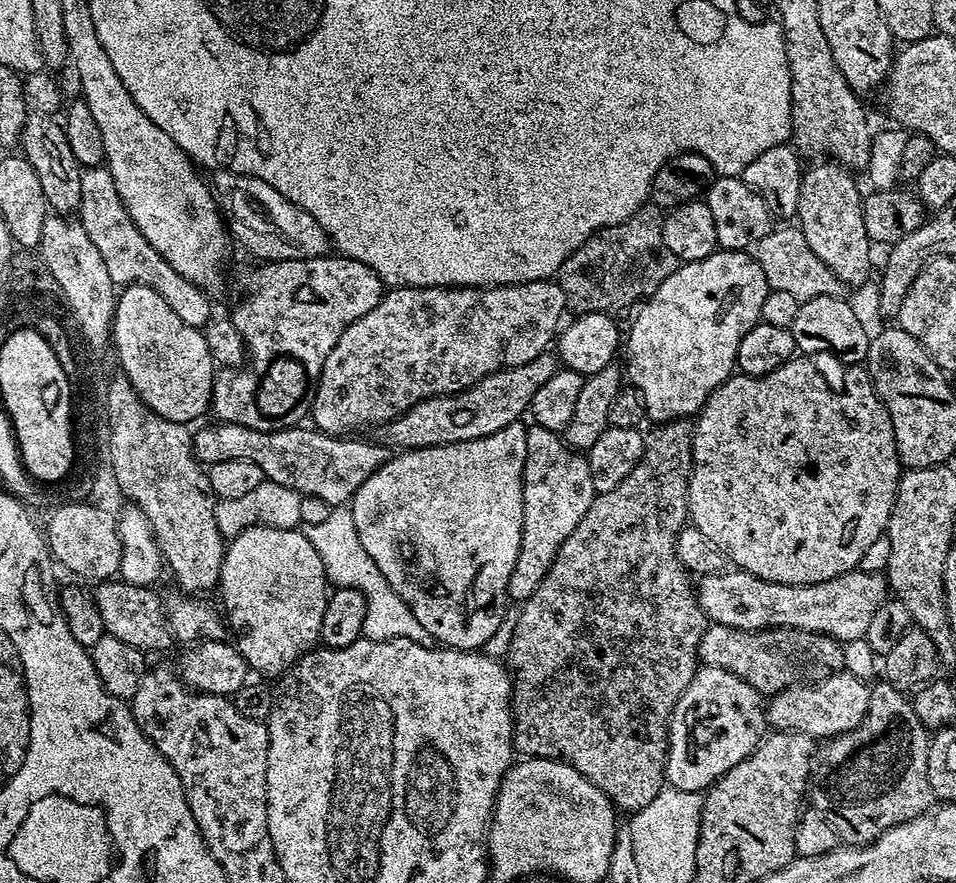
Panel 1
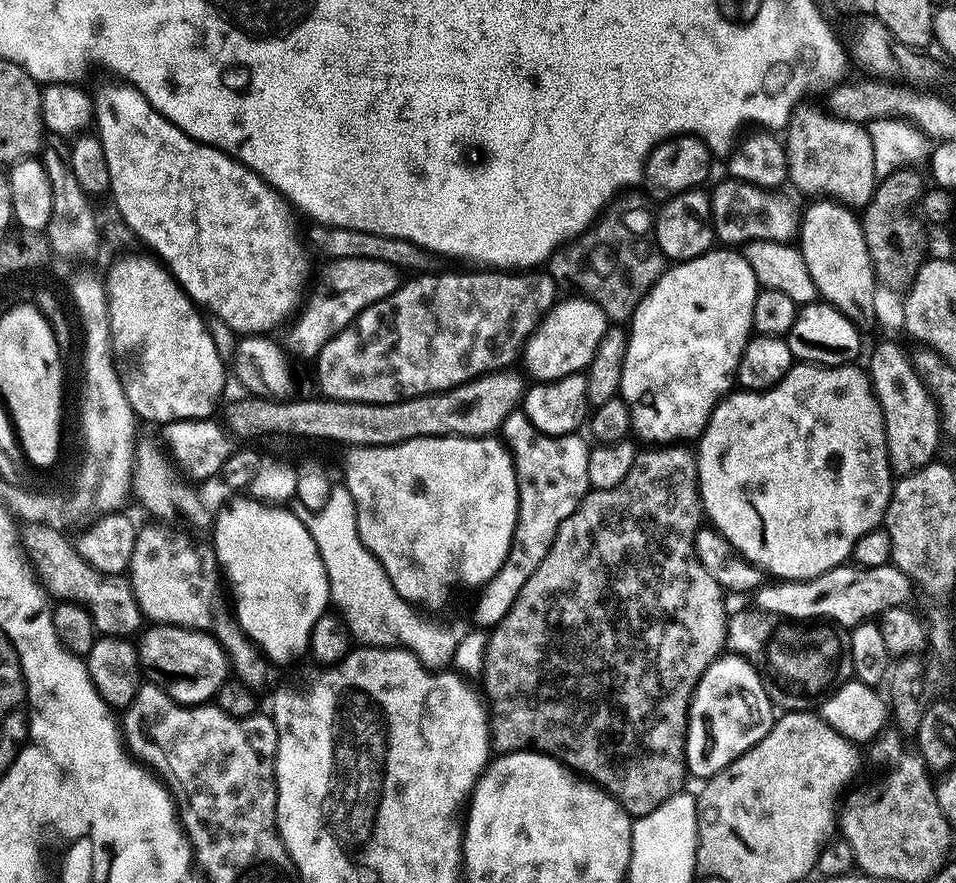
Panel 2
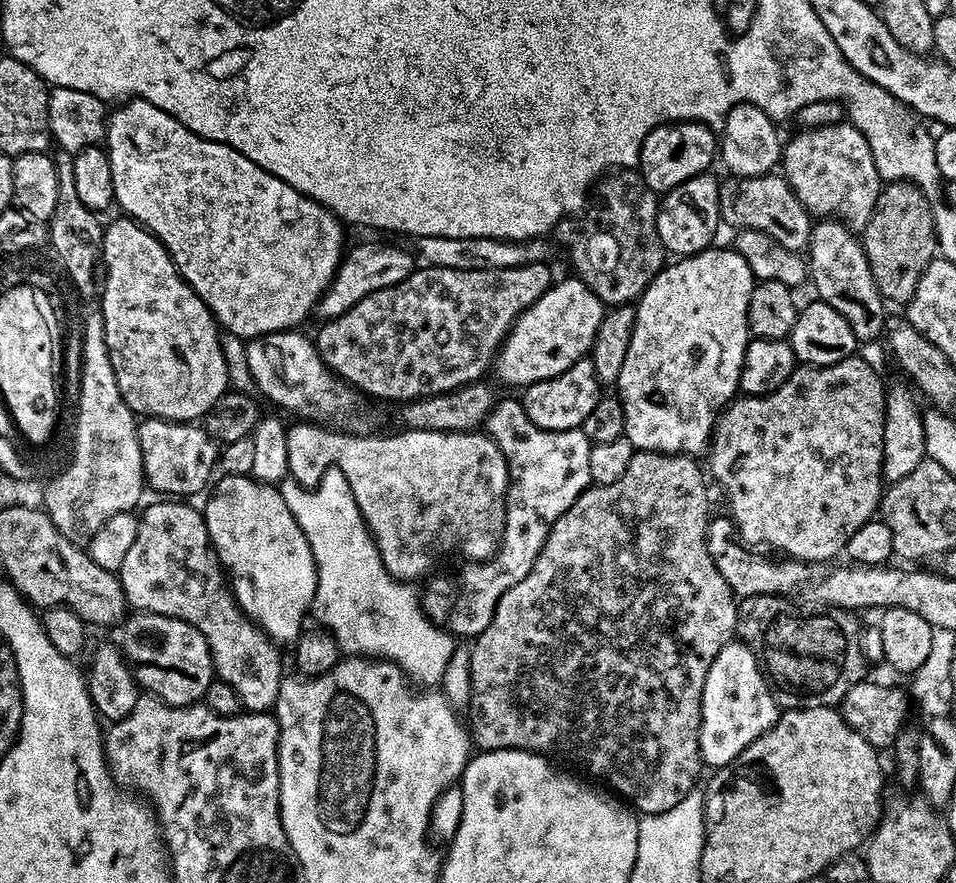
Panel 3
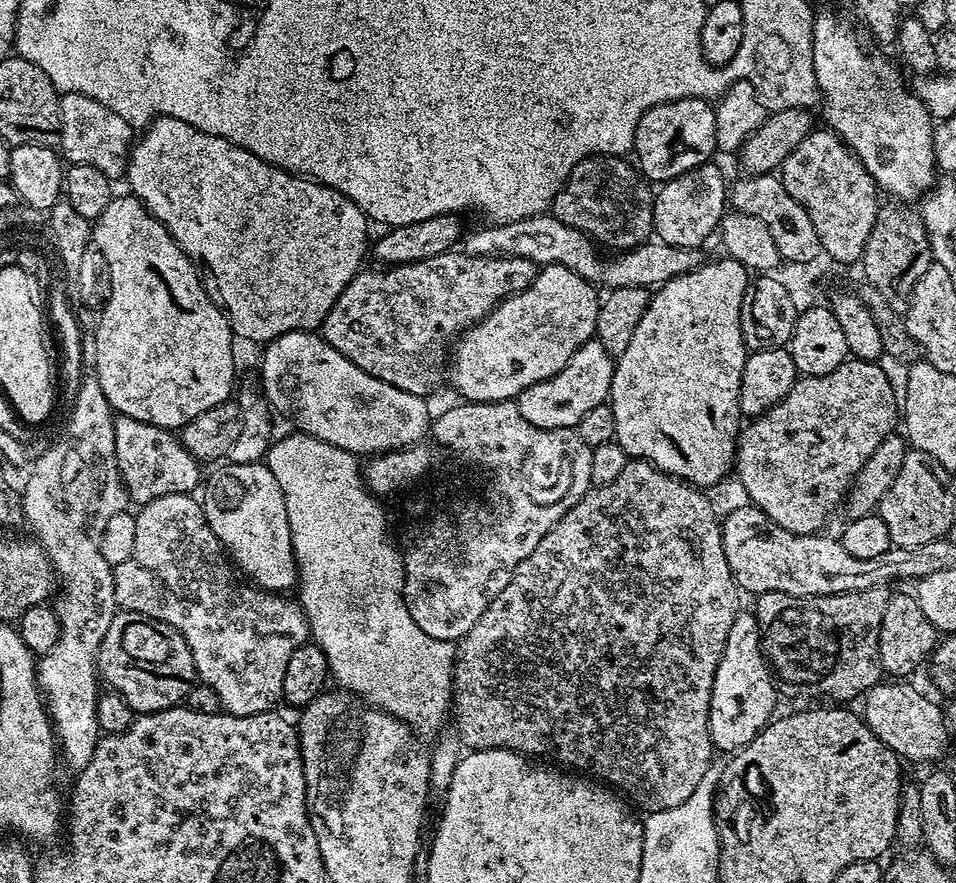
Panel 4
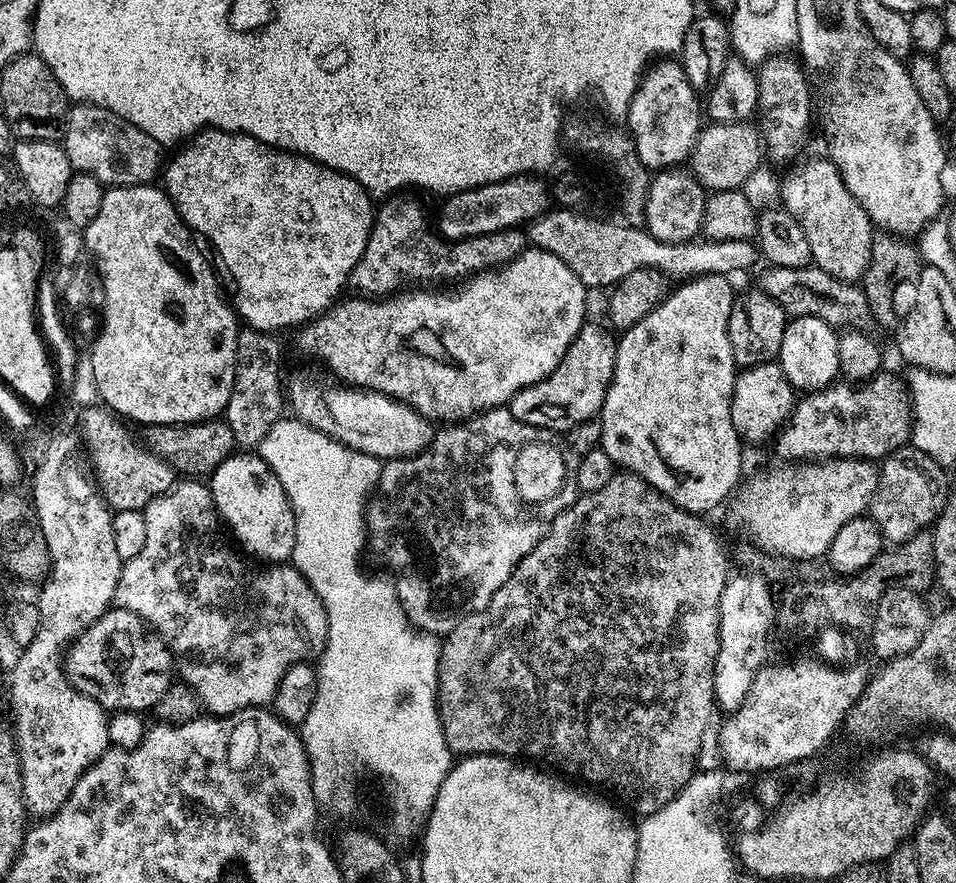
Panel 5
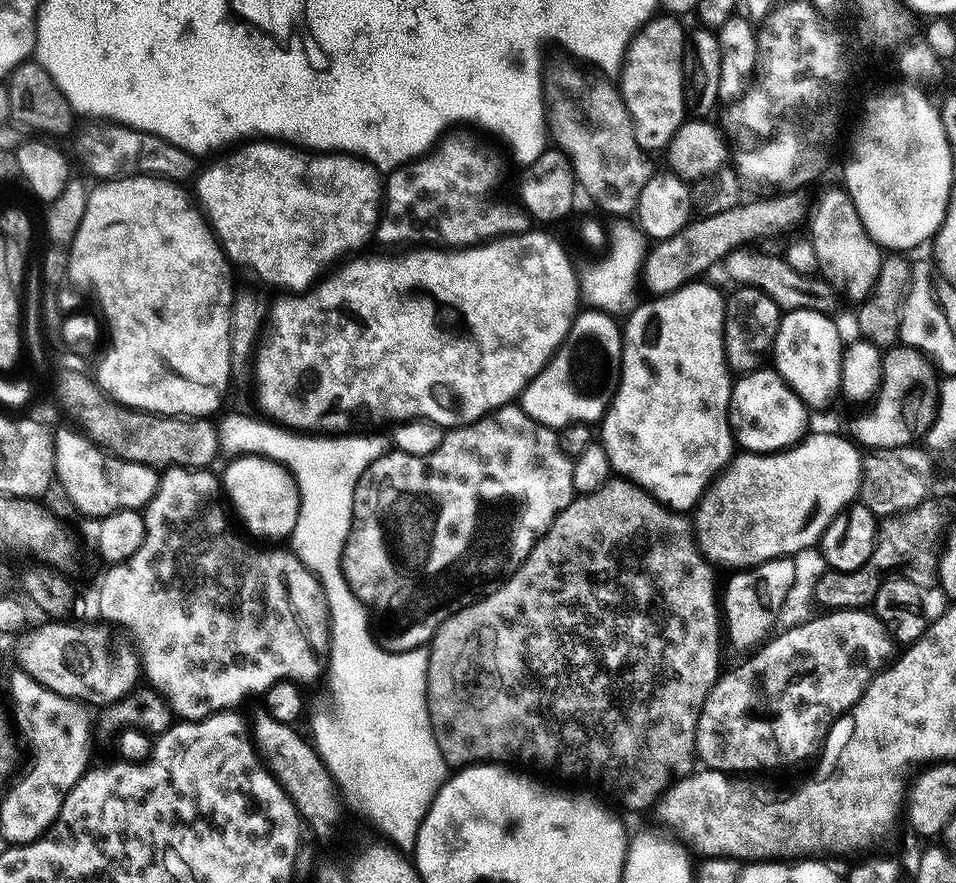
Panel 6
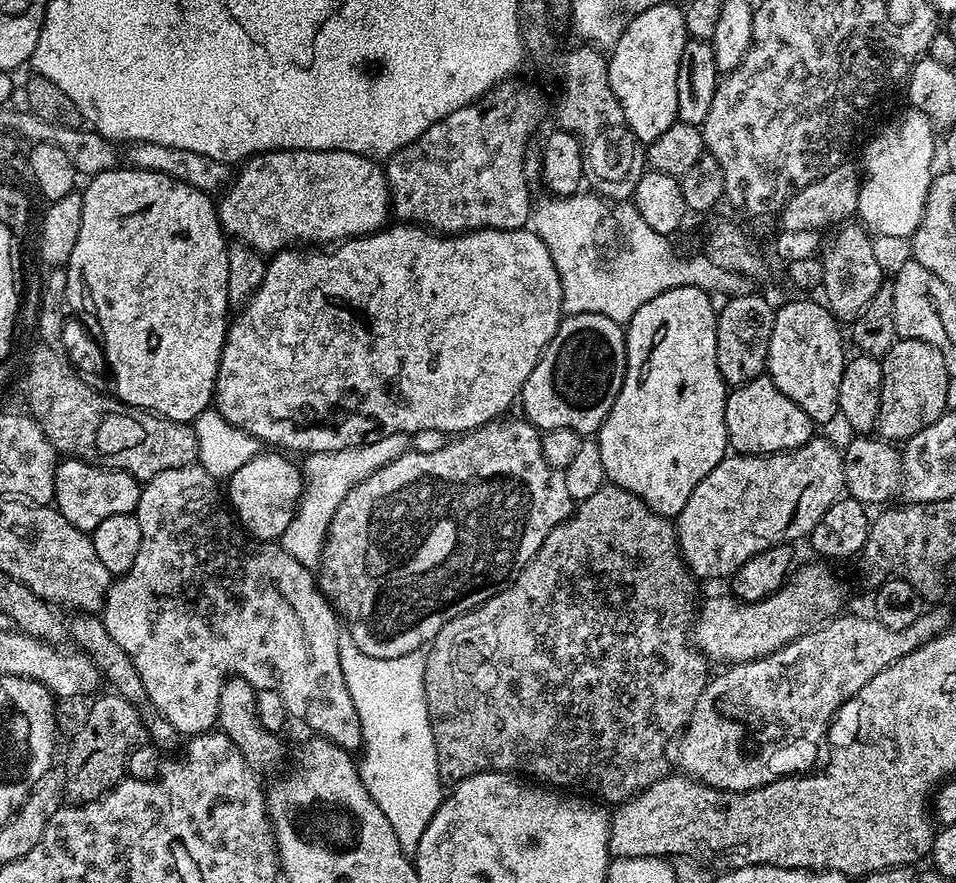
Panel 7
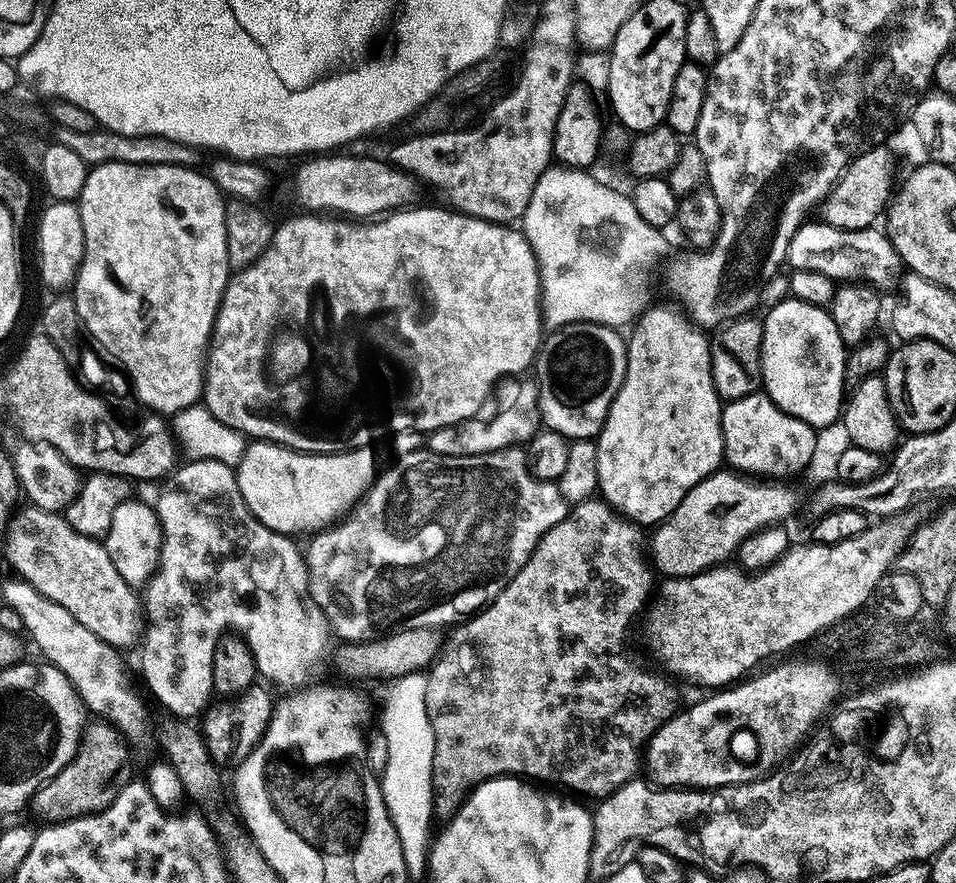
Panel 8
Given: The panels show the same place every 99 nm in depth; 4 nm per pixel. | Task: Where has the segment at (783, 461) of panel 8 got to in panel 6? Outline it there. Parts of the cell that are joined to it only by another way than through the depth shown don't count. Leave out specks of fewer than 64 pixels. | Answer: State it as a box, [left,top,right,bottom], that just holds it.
[728,366,809,452]

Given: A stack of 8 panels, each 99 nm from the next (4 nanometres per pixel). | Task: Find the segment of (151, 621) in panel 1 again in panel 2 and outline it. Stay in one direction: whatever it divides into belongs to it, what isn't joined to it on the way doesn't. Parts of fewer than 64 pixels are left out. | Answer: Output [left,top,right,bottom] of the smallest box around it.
[22,523,146,637]

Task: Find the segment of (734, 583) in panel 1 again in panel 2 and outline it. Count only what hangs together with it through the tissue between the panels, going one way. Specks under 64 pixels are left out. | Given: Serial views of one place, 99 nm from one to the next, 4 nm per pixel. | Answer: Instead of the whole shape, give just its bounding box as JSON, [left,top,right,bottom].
[755,562,914,630]

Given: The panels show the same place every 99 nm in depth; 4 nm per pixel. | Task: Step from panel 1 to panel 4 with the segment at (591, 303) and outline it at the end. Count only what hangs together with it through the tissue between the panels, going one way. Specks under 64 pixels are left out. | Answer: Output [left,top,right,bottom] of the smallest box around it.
[550,156,654,250]

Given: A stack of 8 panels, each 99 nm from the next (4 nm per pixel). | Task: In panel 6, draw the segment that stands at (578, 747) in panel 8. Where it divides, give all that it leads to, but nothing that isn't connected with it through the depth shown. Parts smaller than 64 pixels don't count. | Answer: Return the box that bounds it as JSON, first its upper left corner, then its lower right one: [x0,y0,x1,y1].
[428,475,722,812]

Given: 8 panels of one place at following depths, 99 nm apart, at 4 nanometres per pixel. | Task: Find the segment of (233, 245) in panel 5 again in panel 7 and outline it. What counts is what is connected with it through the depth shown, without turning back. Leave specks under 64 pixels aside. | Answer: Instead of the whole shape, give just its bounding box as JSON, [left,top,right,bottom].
[218,148,390,254]

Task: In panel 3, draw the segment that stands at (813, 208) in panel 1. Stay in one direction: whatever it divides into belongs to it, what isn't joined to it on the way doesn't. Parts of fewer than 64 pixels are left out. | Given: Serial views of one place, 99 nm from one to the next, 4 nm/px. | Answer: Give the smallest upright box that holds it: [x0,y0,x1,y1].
[806,219,886,341]

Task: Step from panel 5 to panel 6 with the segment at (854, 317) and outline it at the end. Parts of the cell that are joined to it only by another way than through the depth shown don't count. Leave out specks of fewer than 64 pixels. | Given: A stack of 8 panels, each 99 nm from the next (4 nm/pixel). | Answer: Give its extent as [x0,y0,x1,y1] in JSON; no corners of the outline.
[722,249,838,313]

